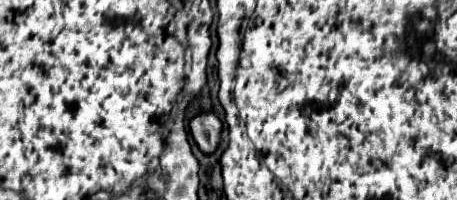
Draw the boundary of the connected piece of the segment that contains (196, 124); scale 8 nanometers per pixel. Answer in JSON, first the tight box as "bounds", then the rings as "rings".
{"bounds":[190,114,222,154],"rings":[[[200,114],[192,118],[190,122],[190,132],[194,142],[204,154],[214,154],[218,144],[220,144],[220,134],[222,134],[222,122],[218,120],[216,114]]]}

